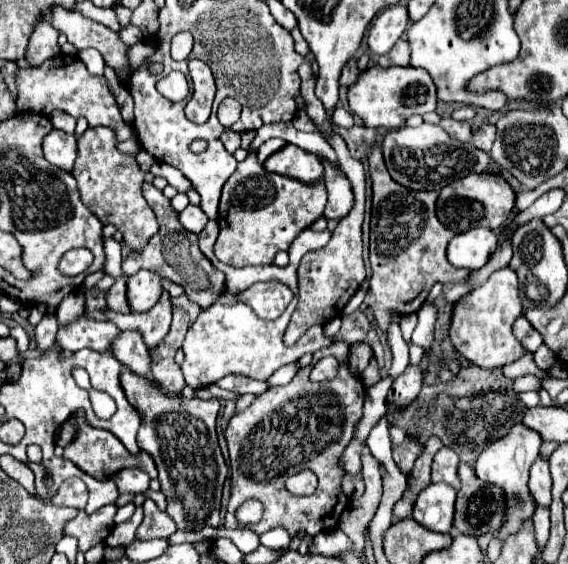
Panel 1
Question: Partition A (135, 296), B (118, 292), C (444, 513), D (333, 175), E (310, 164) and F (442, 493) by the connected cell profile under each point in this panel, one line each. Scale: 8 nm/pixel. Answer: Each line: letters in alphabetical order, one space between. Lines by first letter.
A
B
C F
D
E

